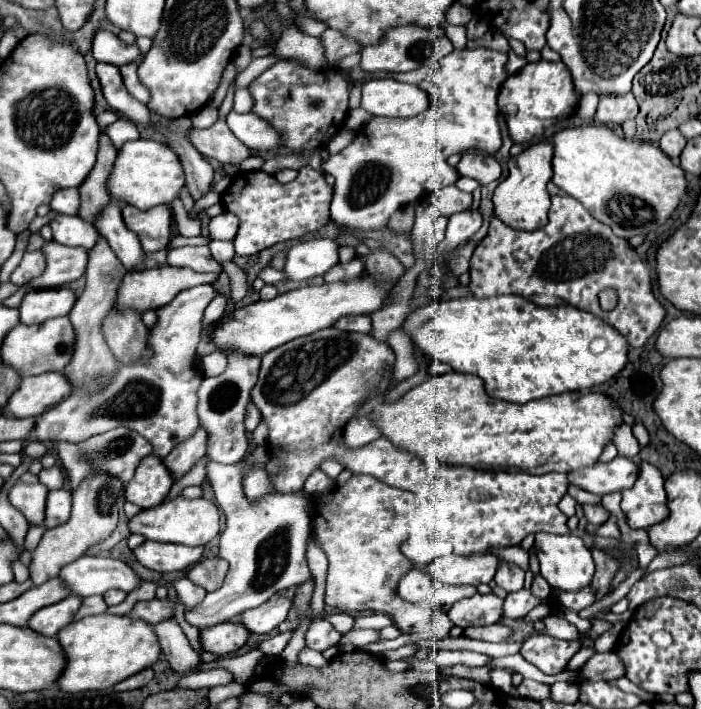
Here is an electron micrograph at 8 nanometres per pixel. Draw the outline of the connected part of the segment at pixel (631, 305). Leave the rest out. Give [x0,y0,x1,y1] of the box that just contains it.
[469,197,665,347]

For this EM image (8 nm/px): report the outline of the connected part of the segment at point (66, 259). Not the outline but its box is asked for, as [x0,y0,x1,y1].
[3,241,87,307]

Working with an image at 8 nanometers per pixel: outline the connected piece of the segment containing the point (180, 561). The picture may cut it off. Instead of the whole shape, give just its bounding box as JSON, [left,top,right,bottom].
[133,541,203,573]

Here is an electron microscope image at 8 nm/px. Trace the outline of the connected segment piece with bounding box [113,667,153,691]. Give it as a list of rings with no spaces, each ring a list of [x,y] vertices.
[[[147,667],[147,669],[143,669],[141,673],[135,673],[135,675],[131,675],[131,677],[127,677],[127,679],[123,679],[123,681],[119,681],[113,689],[117,689],[117,691],[131,691],[131,689],[141,689],[141,687],[145,687],[149,681],[153,679],[153,669],[151,667]]]

